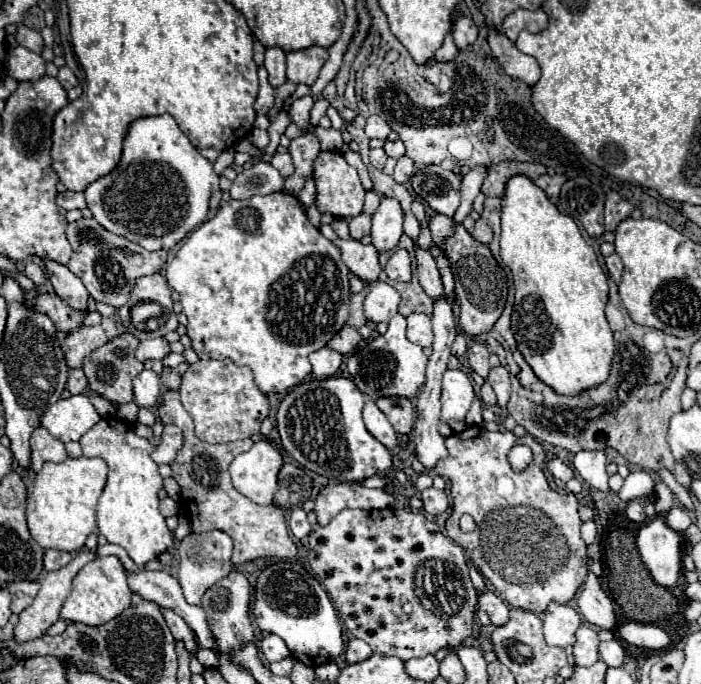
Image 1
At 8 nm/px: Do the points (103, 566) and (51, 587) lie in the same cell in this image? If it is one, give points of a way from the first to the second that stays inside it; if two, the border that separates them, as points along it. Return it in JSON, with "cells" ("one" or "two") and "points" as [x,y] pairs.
{"cells":"two","points":[[61,618],[60,609],[71,593],[74,577],[86,563],[93,561],[97,557]]}

